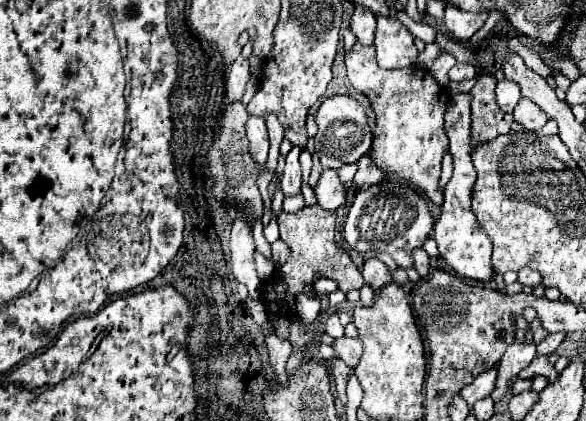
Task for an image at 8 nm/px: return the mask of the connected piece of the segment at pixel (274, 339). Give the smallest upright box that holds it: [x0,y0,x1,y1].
[266,332,292,384]

